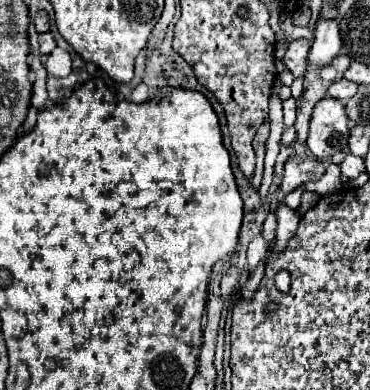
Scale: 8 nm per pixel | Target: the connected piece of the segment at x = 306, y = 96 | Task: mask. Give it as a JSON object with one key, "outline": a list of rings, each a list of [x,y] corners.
{"outline":[[[340,55],[338,59],[334,59],[334,63],[330,63],[328,67],[314,67],[308,65],[308,71],[304,75],[304,93],[302,97],[296,101],[298,105],[298,115],[296,115],[296,141],[298,143],[306,143],[306,135],[308,135],[308,127],[310,127],[310,115],[314,105],[326,95],[328,87],[344,77],[346,67],[350,65],[350,57]]]}

